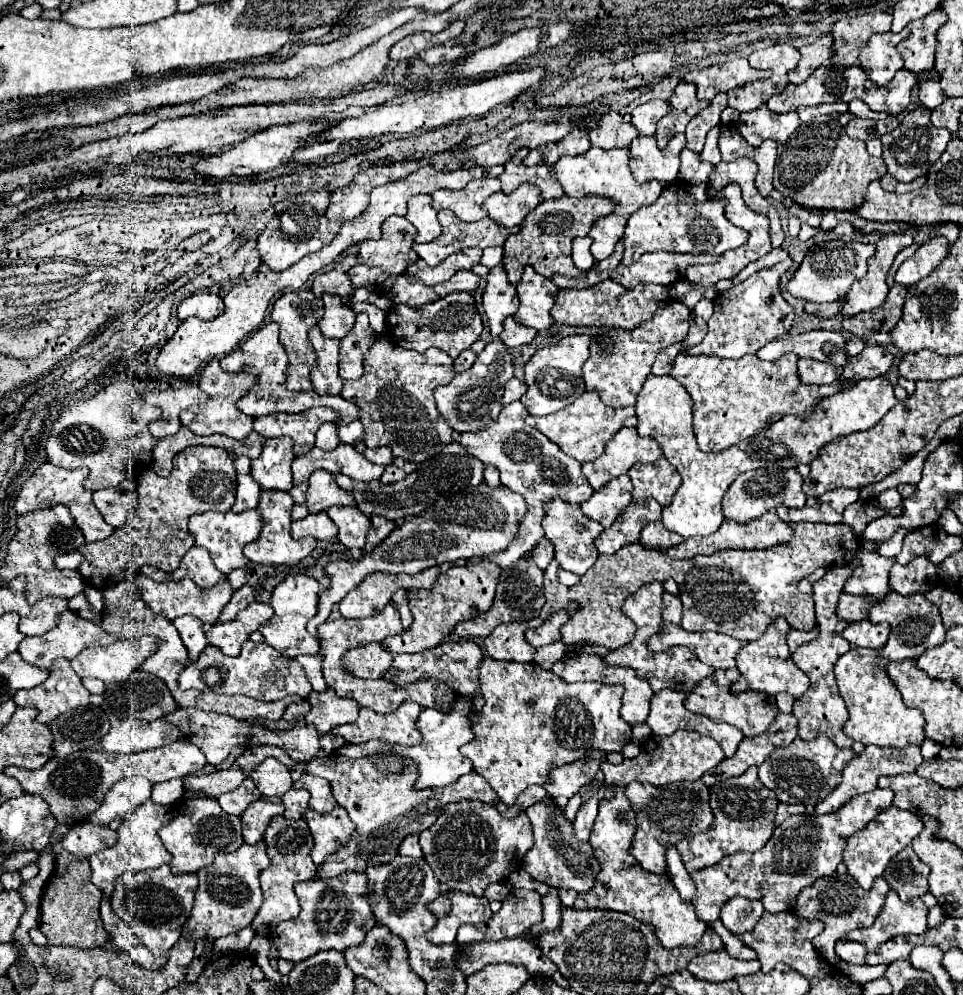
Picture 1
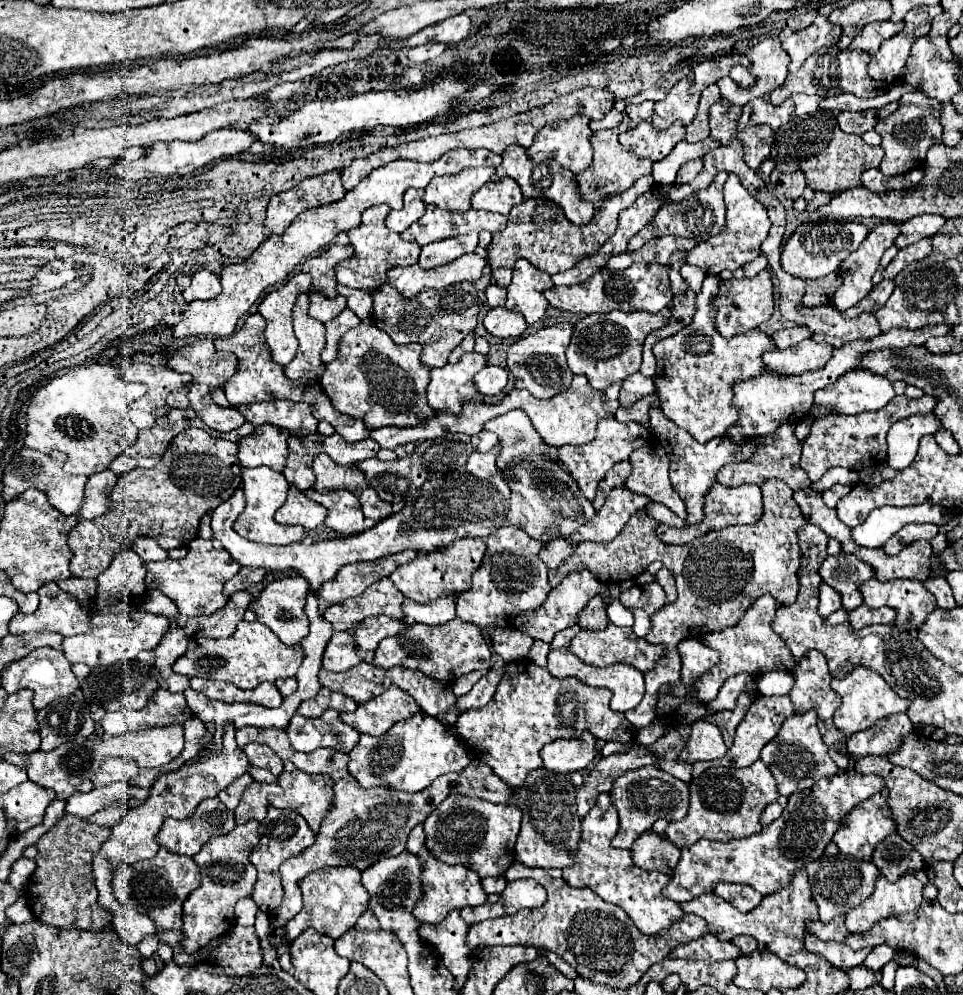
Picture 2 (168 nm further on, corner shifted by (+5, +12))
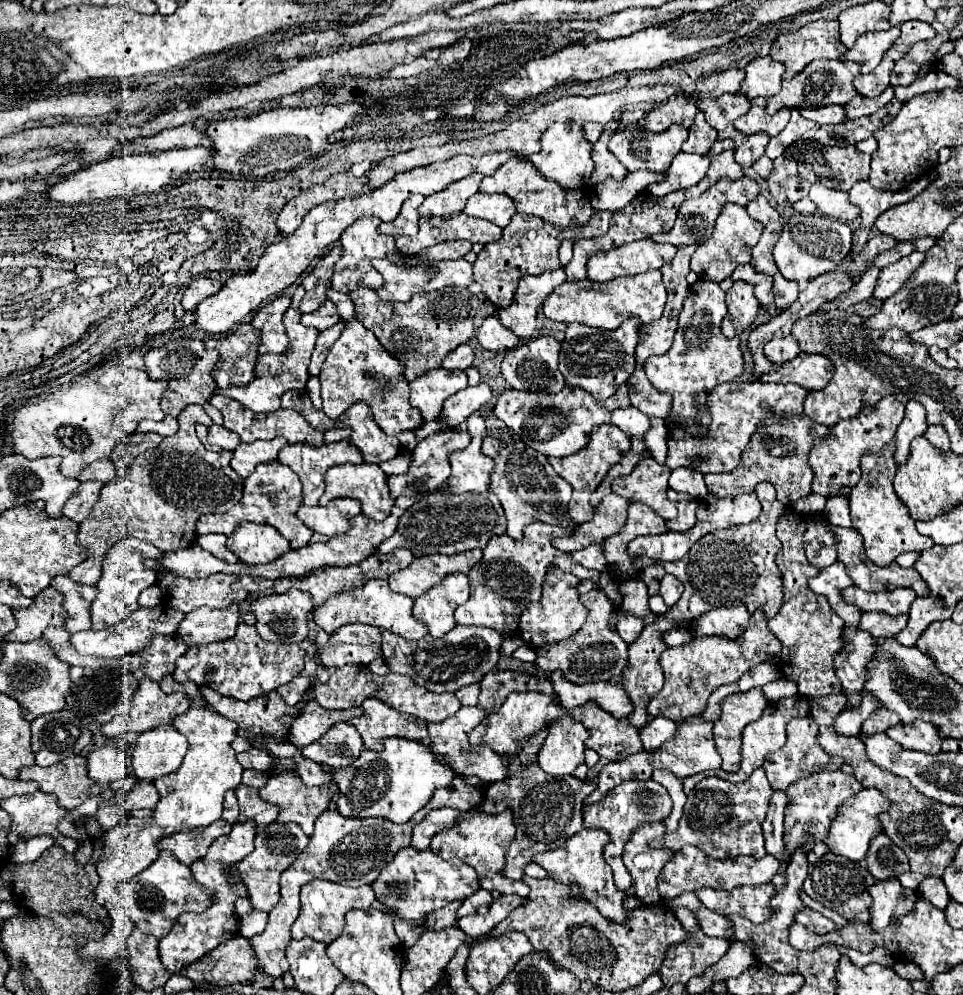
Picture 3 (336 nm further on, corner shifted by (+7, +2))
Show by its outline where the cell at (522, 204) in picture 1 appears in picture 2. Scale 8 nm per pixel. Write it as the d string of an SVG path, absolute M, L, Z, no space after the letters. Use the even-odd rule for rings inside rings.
M503 178L499 182L487 182L471 196L471 206L475 210L489 210L489 212L505 214L505 216L519 202L523 202L519 184L515 184L515 180L507 180L507 178Z

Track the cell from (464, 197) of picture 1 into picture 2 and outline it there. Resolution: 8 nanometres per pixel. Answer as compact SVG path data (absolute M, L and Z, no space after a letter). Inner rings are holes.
M465 168L453 176L439 176L425 188L423 202L449 212L465 212L471 208L471 194L491 180L495 168Z

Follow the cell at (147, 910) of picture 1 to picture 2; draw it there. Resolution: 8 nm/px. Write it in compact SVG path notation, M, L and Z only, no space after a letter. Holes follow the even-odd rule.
M159 848L157 856L151 860L141 860L131 866L119 868L113 878L115 898L121 904L137 908L139 912L147 914L155 922L157 932L181 928L181 904L199 886L201 886L201 874L193 858L173 854L167 848Z

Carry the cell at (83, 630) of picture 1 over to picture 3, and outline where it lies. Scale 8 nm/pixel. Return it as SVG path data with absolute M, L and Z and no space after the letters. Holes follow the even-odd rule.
M45 588L33 598L33 606L13 610L17 628L5 636L7 642L31 642L39 640L43 630L49 626L63 626L65 624L65 608L63 596L55 588Z

